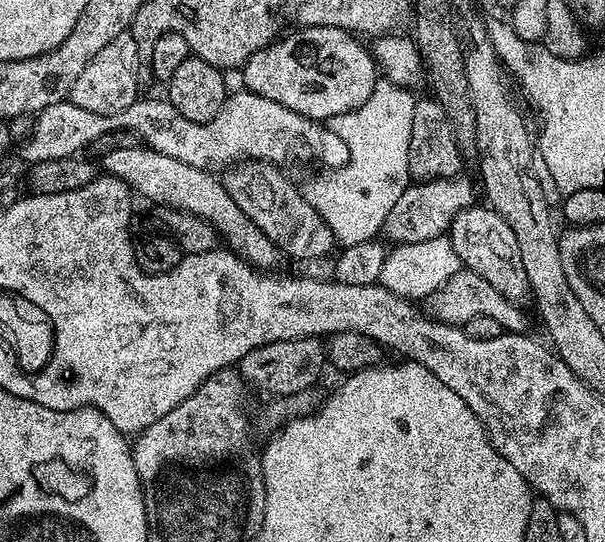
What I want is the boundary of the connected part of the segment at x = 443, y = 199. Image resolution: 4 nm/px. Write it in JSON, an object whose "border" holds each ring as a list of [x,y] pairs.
{"border":[[[466,178],[437,179],[427,183],[414,183],[406,187],[404,193],[400,193],[400,201],[392,205],[392,213],[388,213],[381,234],[394,245],[428,241],[446,235],[456,216],[464,209],[475,206],[476,183],[475,180],[473,183]]]}

